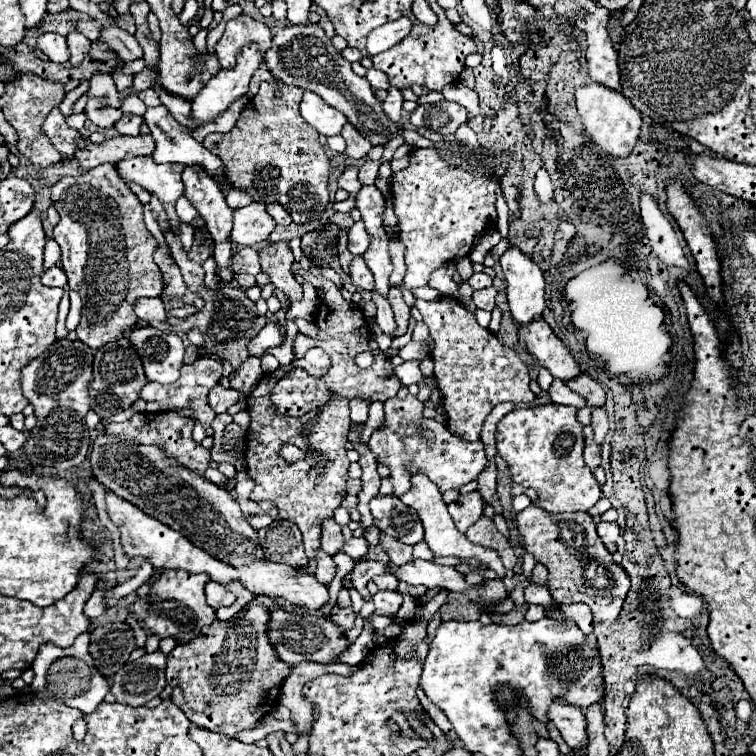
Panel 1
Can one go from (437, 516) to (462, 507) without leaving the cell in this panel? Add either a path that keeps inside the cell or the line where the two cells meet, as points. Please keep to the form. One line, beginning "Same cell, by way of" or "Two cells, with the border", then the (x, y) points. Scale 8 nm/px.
Two cells, with the border (448, 506), (449, 514), (451, 515), (451, 518), (453, 519), (455, 526), (461, 532), (465, 533)

